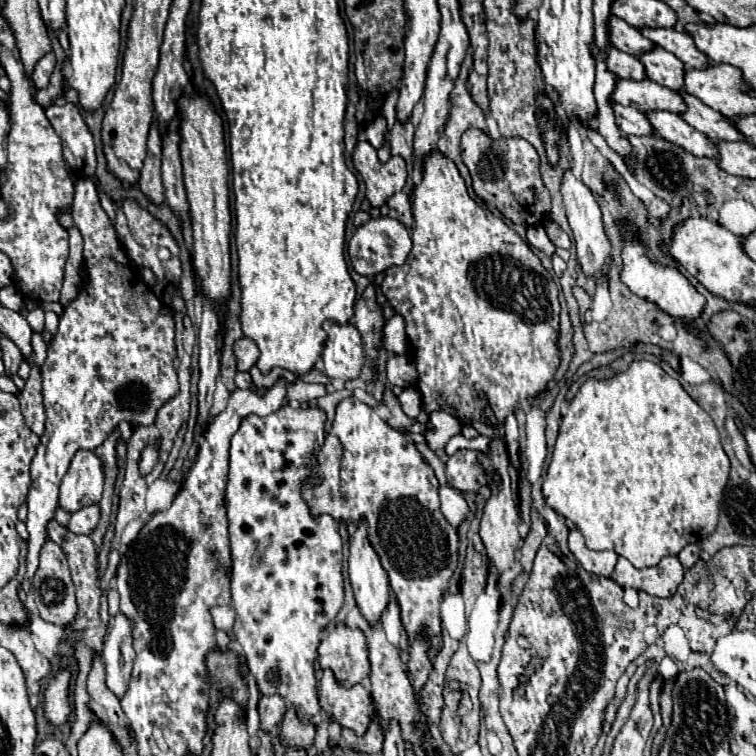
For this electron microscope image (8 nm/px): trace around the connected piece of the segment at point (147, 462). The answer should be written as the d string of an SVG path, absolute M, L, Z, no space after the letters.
M149 445L143 449L141 453L141 461L139 461L139 469L141 473L149 473L153 469L153 465L157 463L157 457L159 457L159 451L157 451L157 445Z

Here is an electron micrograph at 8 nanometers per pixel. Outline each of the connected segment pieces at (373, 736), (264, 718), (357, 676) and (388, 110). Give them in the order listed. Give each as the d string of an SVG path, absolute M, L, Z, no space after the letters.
M373 711L373 719L365 735L355 735L351 729L343 729L343 745L369 755L377 755L383 747L383 725L379 721L377 711Z
M261 695L259 699L259 719L261 719L261 729L271 731L277 729L285 715L285 701L281 695Z
M339 623L319 645L319 663L329 667L343 687L353 687L367 679L369 659L365 647L365 635L359 629L351 629Z
M391 91L387 97L385 97L385 103L383 103L383 115L387 119L387 127L391 129L395 125L395 117L397 117L397 111L395 111L395 105L397 105L397 97L399 97L399 91Z

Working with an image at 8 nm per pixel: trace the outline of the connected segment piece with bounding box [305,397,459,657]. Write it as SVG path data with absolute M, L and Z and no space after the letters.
M347 397L339 403L333 427L325 439L325 447L317 455L317 461L319 465L315 467L315 475L323 477L323 483L319 483L317 487L313 487L311 483L305 485L305 499L313 503L313 515L327 513L333 515L337 521L345 519L347 523L353 521L355 525L359 525L361 521L367 523L371 545L375 547L381 565L387 571L391 591L401 607L401 619L407 635L417 635L421 627L429 627L429 631L433 631L435 657L441 647L439 605L443 593L447 591L449 579L457 569L459 535L457 529L447 523L439 509L439 483L433 469L425 463L423 455L415 449L413 441L389 427L371 405L355 397Z

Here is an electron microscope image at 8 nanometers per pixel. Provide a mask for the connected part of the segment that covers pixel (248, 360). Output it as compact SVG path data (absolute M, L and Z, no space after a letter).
M243 337L235 343L235 357L237 357L237 369L249 371L259 359L259 347L255 345L253 339Z

